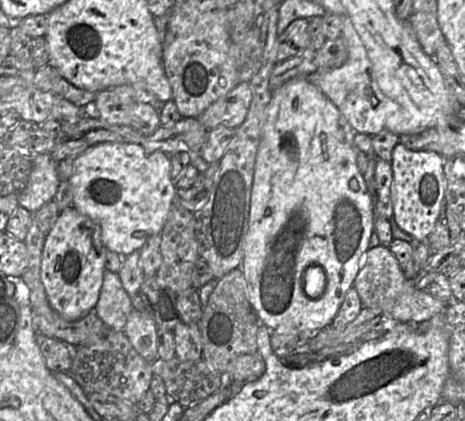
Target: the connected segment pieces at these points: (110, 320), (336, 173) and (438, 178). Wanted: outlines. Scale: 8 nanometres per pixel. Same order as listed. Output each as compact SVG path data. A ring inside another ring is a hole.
M104 272L100 296L94 311L109 327L123 330L133 309L132 298L126 292L119 273Z
M297 76L273 92L272 100L267 109L266 121L261 130L261 139L255 162L252 185L251 205L248 231L244 244L244 255L240 268L243 271L247 295L260 320L261 325L273 331L278 326L294 326L302 334L316 333L328 327L335 318L348 290L353 287L354 280L361 269L364 254L370 248L370 238L374 231L375 211L374 200L365 180L357 166L357 149L354 145L356 132L347 122L335 104L327 98L308 76ZM313 266L321 266L325 271L326 286L318 298L310 298L304 292L304 274Z
M399 142L393 149L390 164L394 182L393 219L403 232L417 242L427 241L445 197L444 157L434 151L410 150Z

